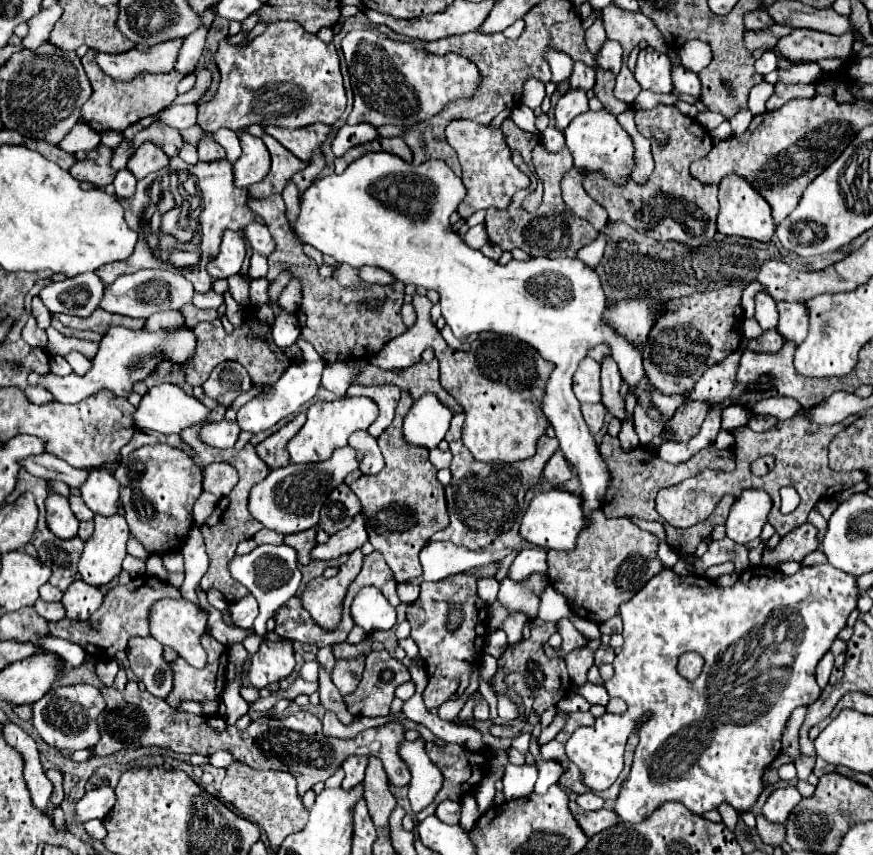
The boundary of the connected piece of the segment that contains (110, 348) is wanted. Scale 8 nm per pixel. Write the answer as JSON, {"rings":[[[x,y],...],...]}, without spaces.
{"rings":[[[114,326],[114,328],[108,328],[108,332],[102,336],[98,354],[92,358],[92,368],[84,376],[46,374],[40,378],[36,372],[32,372],[28,380],[30,384],[40,384],[48,388],[54,400],[62,404],[76,404],[100,390],[110,390],[114,396],[128,398],[136,382],[142,382],[148,376],[154,376],[158,372],[158,364],[168,360],[174,366],[182,366],[194,356],[194,348],[196,348],[196,336],[188,326],[182,326],[178,330],[160,328],[158,332],[150,332],[146,328],[132,330],[124,326]]]}

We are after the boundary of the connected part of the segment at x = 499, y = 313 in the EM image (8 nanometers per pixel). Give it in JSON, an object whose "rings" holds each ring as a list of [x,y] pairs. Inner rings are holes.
{"rings":[[[374,152],[354,160],[342,174],[322,176],[314,180],[314,184],[310,184],[306,192],[300,192],[300,214],[296,222],[290,224],[290,230],[296,234],[300,244],[310,244],[322,254],[334,256],[334,260],[340,264],[346,262],[354,268],[378,266],[394,274],[396,280],[404,284],[434,288],[440,294],[442,316],[458,340],[466,342],[466,338],[474,332],[510,334],[534,346],[544,360],[554,362],[556,368],[546,384],[542,412],[556,432],[560,450],[564,452],[566,460],[580,478],[582,508],[586,516],[590,516],[594,510],[602,508],[606,500],[610,476],[596,448],[594,436],[590,434],[580,414],[580,402],[572,392],[572,374],[578,368],[578,362],[586,356],[590,346],[608,342],[612,348],[612,356],[622,372],[624,384],[634,390],[638,402],[642,402],[648,408],[648,414],[654,420],[658,420],[660,412],[654,410],[648,402],[648,392],[646,392],[648,378],[642,368],[642,354],[636,348],[632,348],[626,340],[622,340],[610,326],[600,326],[602,310],[606,306],[606,296],[602,292],[598,274],[578,258],[554,258],[554,260],[530,258],[526,262],[510,260],[506,266],[500,266],[498,262],[486,258],[480,250],[472,250],[450,228],[450,214],[456,212],[464,196],[466,196],[466,188],[462,180],[442,160],[428,160],[416,168],[394,154]]]}

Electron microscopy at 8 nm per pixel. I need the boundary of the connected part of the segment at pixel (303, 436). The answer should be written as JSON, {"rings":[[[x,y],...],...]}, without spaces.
{"rings":[[[364,396],[340,398],[334,402],[314,402],[306,412],[306,424],[286,446],[286,450],[290,454],[290,462],[308,464],[308,462],[322,462],[322,460],[330,458],[336,448],[346,446],[346,440],[352,432],[368,430],[368,426],[376,418],[378,418],[378,406]]]}

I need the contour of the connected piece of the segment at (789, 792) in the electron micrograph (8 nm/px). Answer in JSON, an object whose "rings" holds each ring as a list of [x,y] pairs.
{"rings":[[[784,786],[784,788],[776,788],[768,800],[764,802],[760,814],[774,824],[784,824],[786,816],[792,812],[792,808],[802,800],[800,792],[796,790],[796,786]]]}

